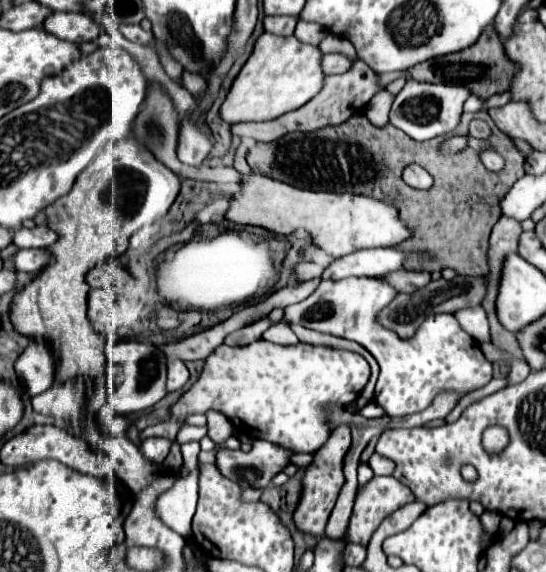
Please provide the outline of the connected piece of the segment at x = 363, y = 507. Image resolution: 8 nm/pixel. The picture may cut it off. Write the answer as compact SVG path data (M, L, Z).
M373 476L371 482L357 492L347 540L367 544L387 514L415 500L415 494L399 480L393 480L393 476Z

